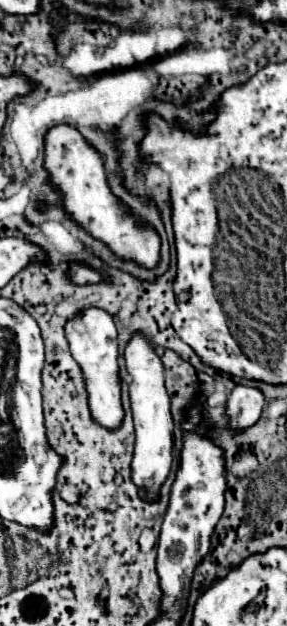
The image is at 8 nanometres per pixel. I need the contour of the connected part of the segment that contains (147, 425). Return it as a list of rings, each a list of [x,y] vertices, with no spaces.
[[[135,331],[125,347],[125,365],[127,373],[131,375],[129,385],[129,399],[131,399],[131,411],[135,421],[135,455],[131,463],[131,477],[133,483],[139,487],[143,497],[157,497],[159,487],[169,475],[171,469],[171,447],[173,447],[173,419],[169,411],[169,393],[165,389],[165,367],[155,353],[155,347],[147,343],[145,335],[139,335]]]

